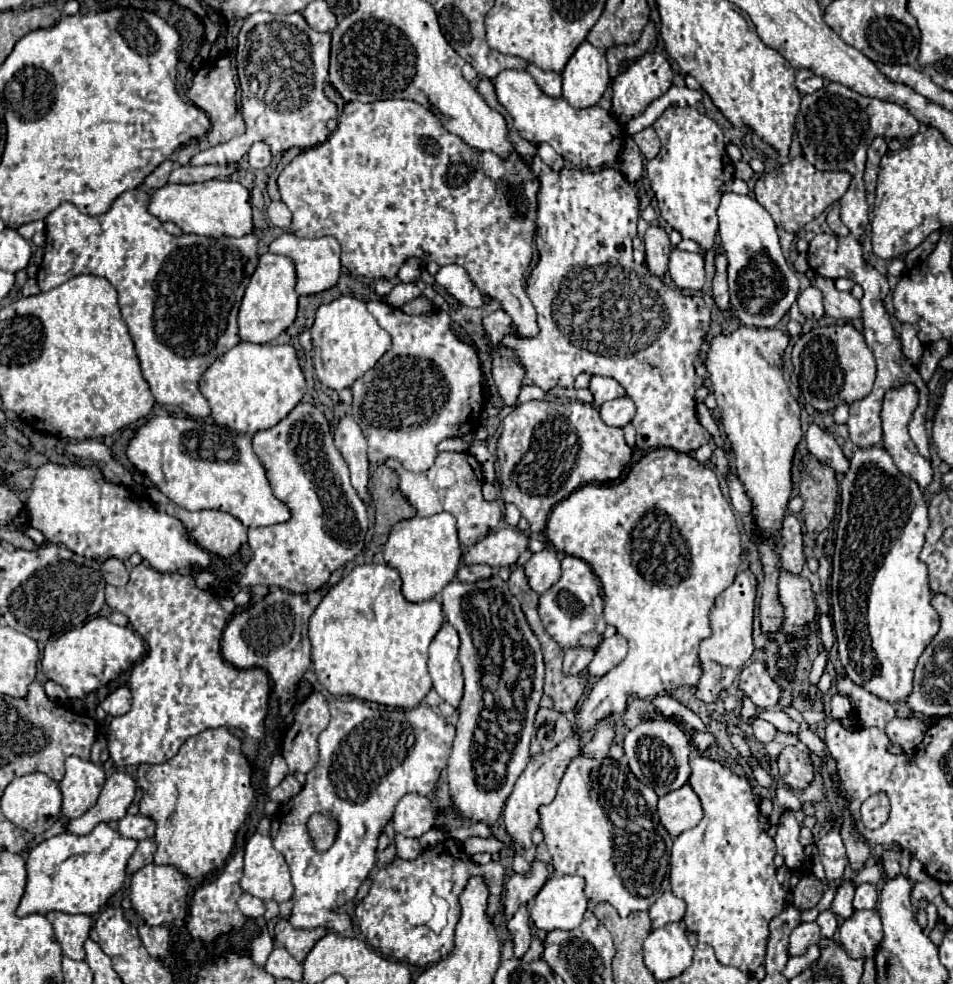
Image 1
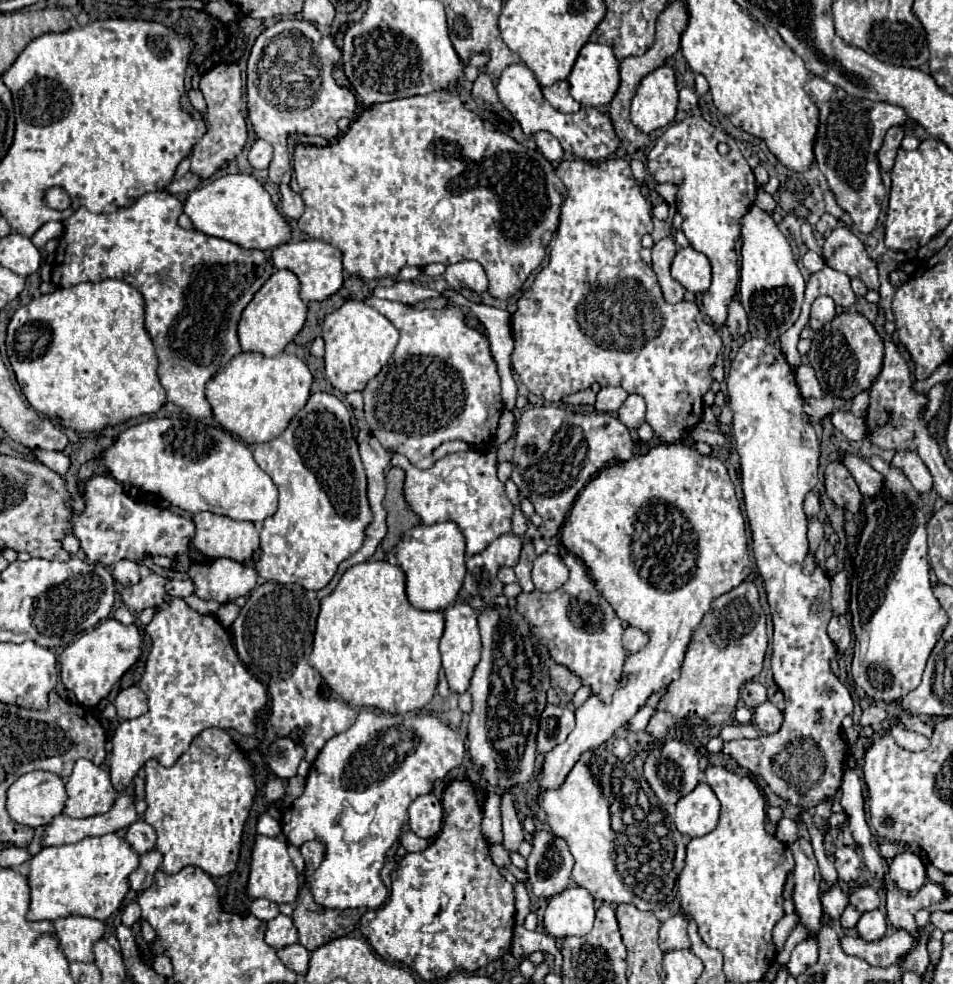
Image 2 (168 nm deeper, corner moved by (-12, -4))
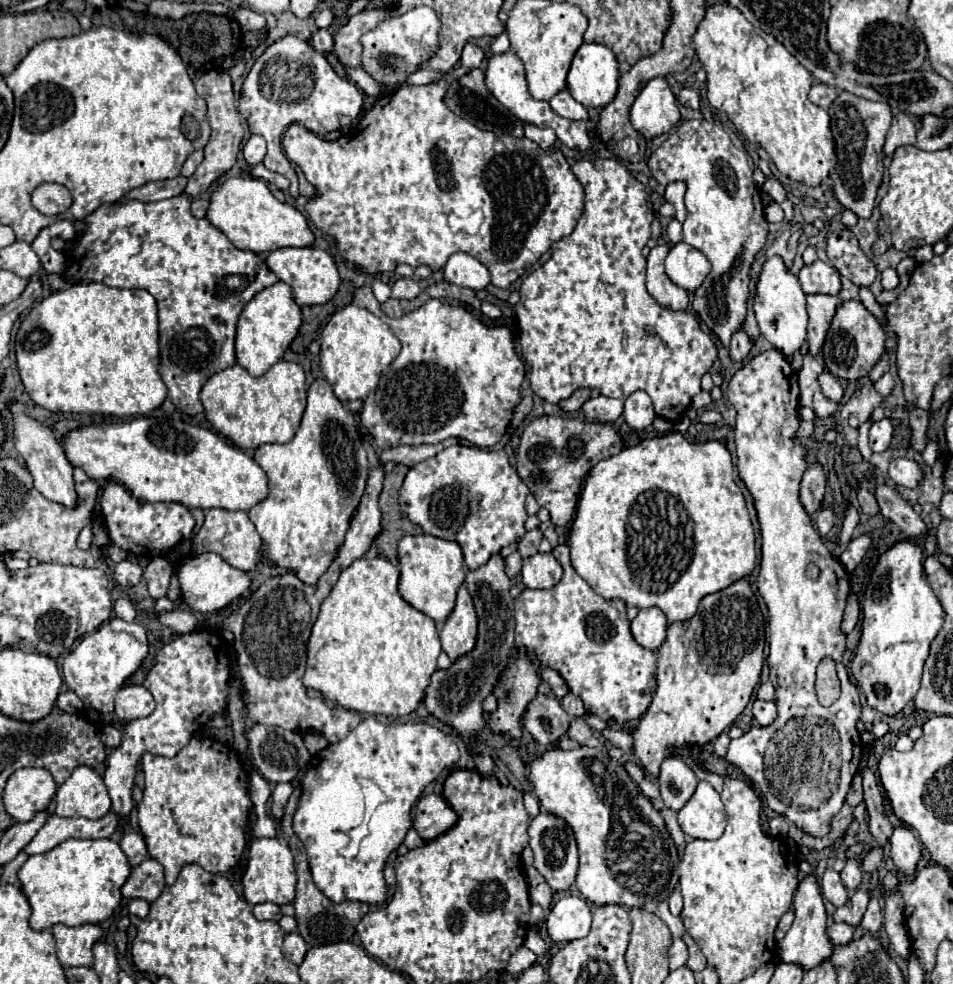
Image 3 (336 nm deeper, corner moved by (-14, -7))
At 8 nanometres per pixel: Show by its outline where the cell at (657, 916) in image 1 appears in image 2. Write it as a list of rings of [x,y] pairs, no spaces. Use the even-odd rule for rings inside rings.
[[[686,914],[672,916],[668,922],[662,924],[662,928],[660,928],[660,948],[664,952],[690,948],[690,938],[686,934]]]

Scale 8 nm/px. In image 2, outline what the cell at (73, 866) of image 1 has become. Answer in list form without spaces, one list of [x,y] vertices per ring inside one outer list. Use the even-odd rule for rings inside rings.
[[[118,834],[90,836],[90,838],[84,838],[84,840],[76,842],[76,844],[42,848],[30,860],[30,874],[28,874],[30,910],[28,910],[26,918],[28,920],[52,920],[54,922],[58,918],[66,918],[66,916],[76,914],[76,916],[88,916],[88,918],[96,918],[96,920],[106,920],[122,904],[126,892],[130,890],[128,874],[134,872],[136,868],[138,868],[138,854]]]

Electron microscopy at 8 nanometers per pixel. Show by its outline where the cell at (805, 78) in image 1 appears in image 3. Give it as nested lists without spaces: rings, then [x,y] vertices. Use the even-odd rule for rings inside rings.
[[[814,83],[810,89],[810,101],[820,105],[822,109],[828,109],[836,97],[838,97],[838,91],[830,85],[824,85],[824,83]]]

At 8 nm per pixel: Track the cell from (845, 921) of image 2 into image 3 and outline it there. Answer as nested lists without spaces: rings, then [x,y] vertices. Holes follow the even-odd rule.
[[[834,923],[828,927],[828,935],[832,939],[832,943],[838,943],[838,945],[846,945],[852,941],[852,935],[854,935],[854,927],[848,925],[848,923]]]

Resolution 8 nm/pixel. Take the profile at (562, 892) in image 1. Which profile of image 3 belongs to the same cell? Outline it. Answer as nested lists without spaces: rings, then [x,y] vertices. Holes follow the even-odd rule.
[[[578,895],[562,897],[548,913],[548,935],[556,943],[568,943],[588,935],[592,925],[592,911],[588,901]]]

